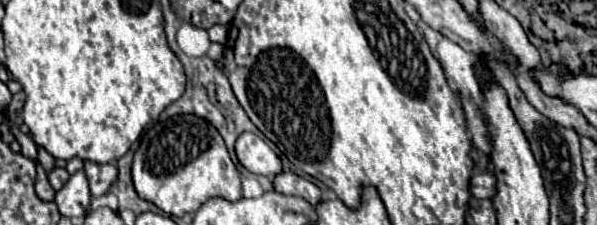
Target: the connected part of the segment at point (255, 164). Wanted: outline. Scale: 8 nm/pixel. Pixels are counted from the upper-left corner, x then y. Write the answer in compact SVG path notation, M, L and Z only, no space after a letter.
M242 133L236 141L236 155L242 167L254 175L274 177L282 171L278 155L254 133Z

